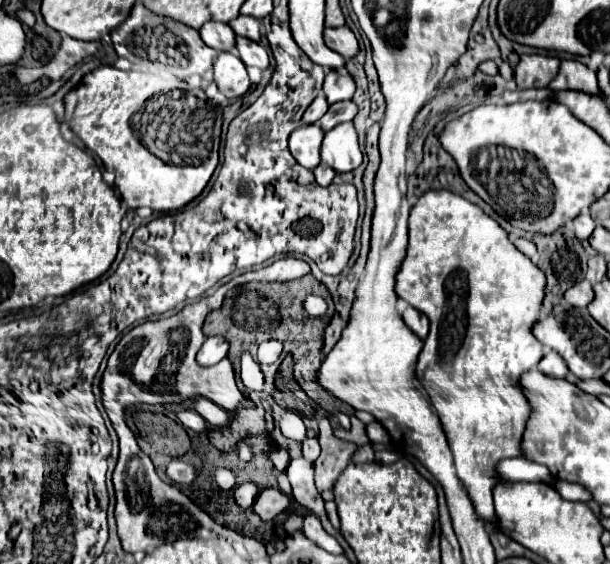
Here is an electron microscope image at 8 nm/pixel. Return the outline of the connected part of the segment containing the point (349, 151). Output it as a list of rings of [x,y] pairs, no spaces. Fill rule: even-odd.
[[[350,121],[340,123],[336,129],[326,133],[322,141],[322,163],[332,167],[338,175],[350,173],[362,163],[358,135]]]

